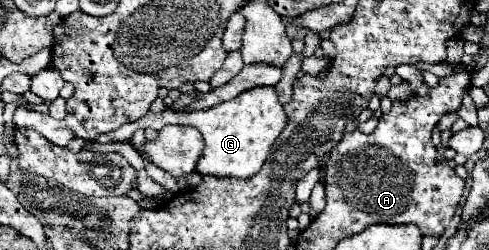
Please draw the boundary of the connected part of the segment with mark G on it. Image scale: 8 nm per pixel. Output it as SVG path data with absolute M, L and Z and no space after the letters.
M255 87L251 91L245 91L243 95L221 103L219 107L211 107L207 111L195 111L195 113L173 113L171 109L165 109L161 113L147 113L143 119L125 123L119 129L99 135L95 143L124 142L130 140L137 129L155 129L161 131L167 123L185 123L199 127L205 149L199 157L199 163L195 171L199 175L213 175L213 177L239 177L247 179L255 173L259 173L261 165L265 163L271 145L283 131L287 123L287 115L283 111L283 105L277 99L275 87Z

